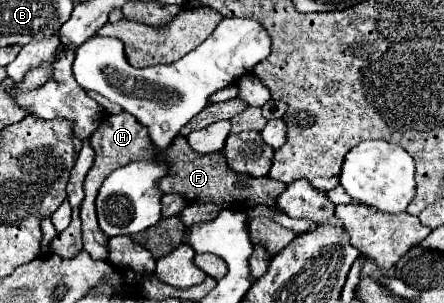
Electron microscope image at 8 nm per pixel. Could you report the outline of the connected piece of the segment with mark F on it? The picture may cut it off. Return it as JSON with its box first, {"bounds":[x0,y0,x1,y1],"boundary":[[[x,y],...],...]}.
{"bounds":[161,135,285,211],"boundary":[[[179,135],[175,143],[167,149],[167,161],[171,161],[171,175],[161,181],[163,193],[179,193],[185,195],[189,203],[217,203],[223,209],[247,211],[255,205],[275,205],[277,197],[285,191],[285,183],[269,179],[269,177],[251,177],[245,173],[235,173],[227,161],[223,151],[213,151],[207,155],[195,153],[187,139]]]}

